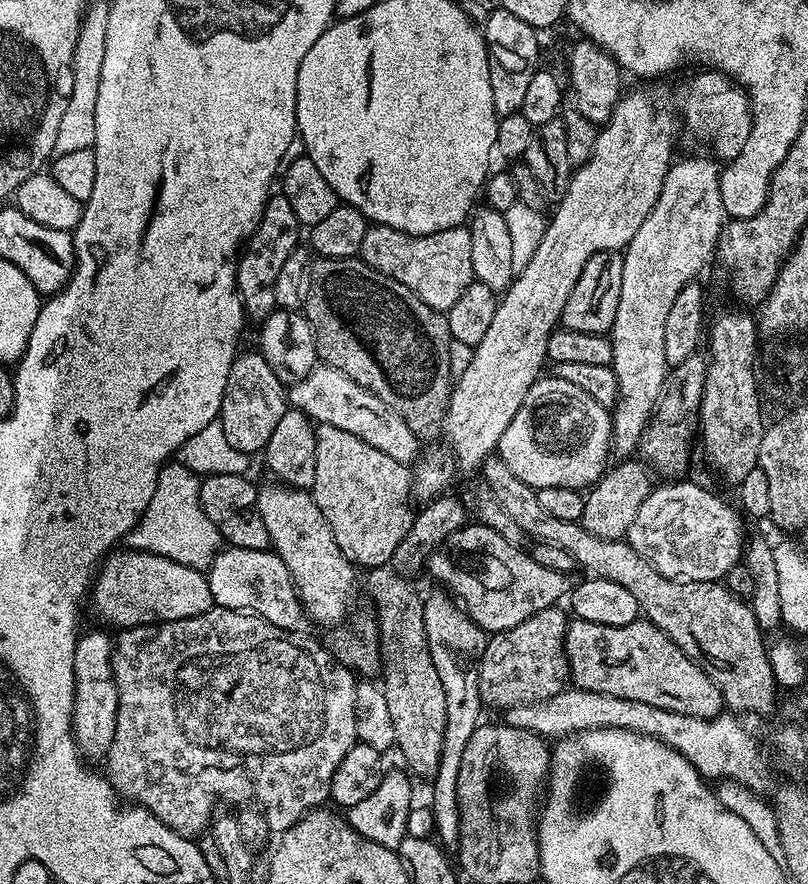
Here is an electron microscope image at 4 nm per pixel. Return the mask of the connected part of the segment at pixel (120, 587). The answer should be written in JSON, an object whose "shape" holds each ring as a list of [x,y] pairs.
{"shape":[[[116,550],[101,563],[95,581],[90,589],[90,604],[100,620],[113,624],[116,630],[133,628],[139,624],[150,624],[162,620],[181,620],[202,614],[214,606],[208,577],[201,569],[191,568],[182,562],[174,562],[165,556],[137,552],[135,550]]]}

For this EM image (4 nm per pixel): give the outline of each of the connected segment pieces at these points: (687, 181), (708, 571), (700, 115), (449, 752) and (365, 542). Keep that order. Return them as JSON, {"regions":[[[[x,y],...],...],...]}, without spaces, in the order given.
{"regions":[[[[704,156],[677,159],[664,179],[662,194],[638,234],[623,249],[622,294],[610,329],[612,373],[616,375],[616,403],[612,414],[612,452],[628,458],[637,451],[645,426],[656,411],[670,365],[666,362],[666,317],[682,286],[693,283],[708,259],[713,259],[726,213],[720,193],[721,165]]],[[[668,482],[665,488],[660,486],[653,487],[652,493],[646,498],[646,502],[642,502],[642,506],[638,509],[637,516],[634,517],[634,523],[630,526],[627,534],[627,542],[630,547],[638,553],[643,560],[649,562],[656,568],[658,574],[662,574],[668,580],[715,580],[717,582],[723,581],[724,575],[742,560],[742,553],[746,548],[746,537],[744,538],[744,524],[740,521],[741,513],[735,507],[731,508],[726,501],[720,497],[715,496],[712,492],[707,492],[700,484],[680,484],[684,482]]],[[[700,70],[680,92],[678,116],[682,121],[683,135],[685,132],[692,140],[705,140],[706,143],[712,144],[713,150],[717,152],[715,155],[724,162],[738,158],[750,138],[752,107],[748,94],[723,72]]],[[[440,668],[440,677],[444,683],[444,693],[449,705],[453,707],[448,713],[446,734],[442,740],[442,757],[439,763],[438,774],[431,783],[432,801],[430,807],[435,820],[435,835],[439,843],[446,848],[457,847],[460,841],[460,807],[457,802],[458,774],[461,772],[462,755],[466,751],[466,742],[470,734],[481,723],[479,708],[482,708],[480,687],[476,681],[477,669],[472,668]]],[[[322,424],[315,433],[316,465],[310,491],[334,534],[334,542],[353,566],[371,570],[387,565],[412,525],[414,500],[409,465],[374,450],[362,438],[354,438],[338,426]]]]}

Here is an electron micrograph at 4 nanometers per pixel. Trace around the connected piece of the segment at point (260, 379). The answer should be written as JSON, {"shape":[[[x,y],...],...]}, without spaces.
{"shape":[[[241,351],[230,366],[230,374],[226,378],[226,390],[222,394],[222,406],[218,422],[222,430],[226,430],[226,439],[230,446],[249,454],[263,453],[265,446],[270,442],[270,434],[274,434],[274,426],[282,419],[286,411],[286,384],[278,378],[278,374],[268,365],[268,360],[259,351]]]}

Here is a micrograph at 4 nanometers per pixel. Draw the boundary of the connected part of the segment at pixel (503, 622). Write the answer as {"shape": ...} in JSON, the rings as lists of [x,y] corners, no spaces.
{"shape":[[[475,522],[465,524],[463,528],[459,528],[457,532],[445,538],[444,543],[428,559],[426,572],[438,583],[445,584],[440,586],[447,589],[459,601],[475,624],[489,634],[510,630],[518,626],[518,622],[526,622],[526,618],[559,605],[560,599],[563,596],[565,599],[574,587],[573,581],[568,581],[569,573],[550,570],[550,566],[542,566],[542,562],[534,562],[531,554],[515,548],[502,533]]]}

